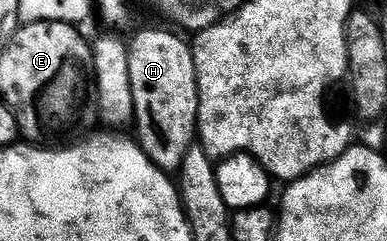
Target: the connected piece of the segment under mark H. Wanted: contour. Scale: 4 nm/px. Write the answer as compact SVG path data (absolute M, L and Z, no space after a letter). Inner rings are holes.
M169 30L139 31L133 42L128 43L128 51L136 141L142 152L160 170L177 172L180 171L187 152L195 146L199 100L193 47L180 38L180 33ZM154 120L157 126L153 126Z

